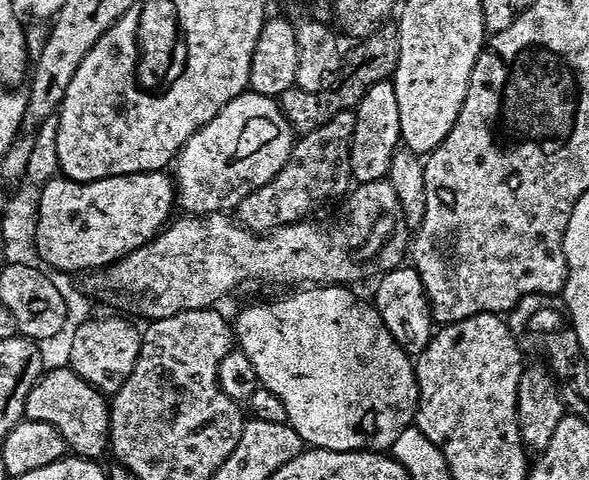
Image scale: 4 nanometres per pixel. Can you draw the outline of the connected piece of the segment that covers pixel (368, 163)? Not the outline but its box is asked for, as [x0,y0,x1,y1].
[351,80,401,185]

